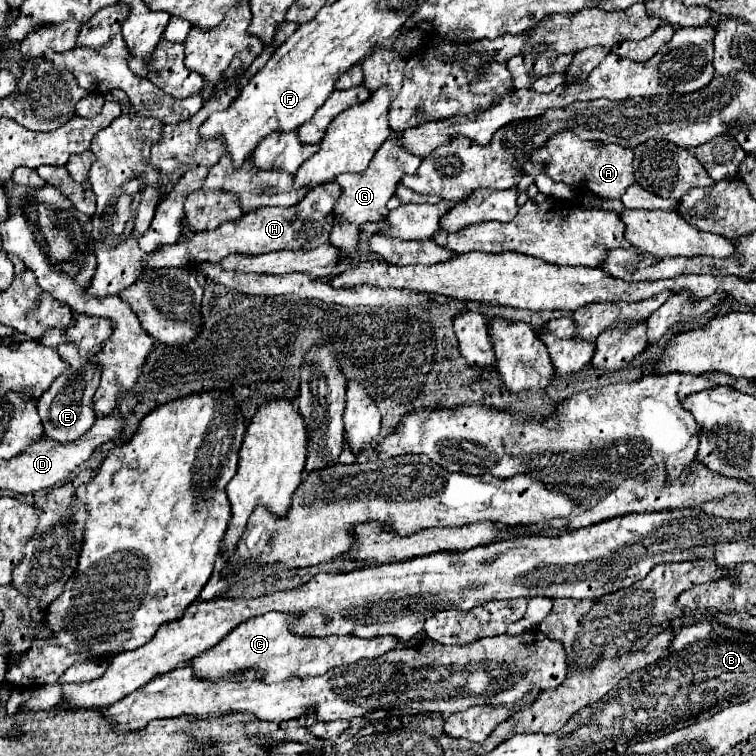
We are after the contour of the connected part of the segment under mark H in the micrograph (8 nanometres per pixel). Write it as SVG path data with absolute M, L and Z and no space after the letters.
M327 182L321 184L319 188L313 188L297 206L293 208L257 208L249 214L243 214L237 222L225 222L215 230L207 232L195 232L187 240L181 240L179 244L163 246L161 250L147 254L143 258L145 268L193 268L199 262L219 262L223 256L229 254L267 254L275 250L309 250L317 248L319 244L329 242L331 234L331 220L329 216L333 214L333 204L341 196L339 184L337 182Z

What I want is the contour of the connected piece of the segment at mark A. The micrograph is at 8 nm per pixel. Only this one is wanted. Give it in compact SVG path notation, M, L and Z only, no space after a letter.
M557 132L531 154L531 160L545 162L545 174L549 174L555 182L565 182L573 188L591 190L603 198L621 198L623 192L635 182L633 176L633 150L617 144L595 144L585 142L575 136L575 132Z

